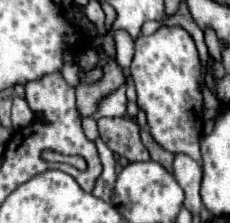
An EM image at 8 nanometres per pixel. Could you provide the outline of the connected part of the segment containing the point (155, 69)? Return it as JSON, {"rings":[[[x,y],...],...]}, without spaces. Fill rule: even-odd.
{"rings":[[[162,25],[154,35],[140,35],[134,43],[130,67],[138,93],[138,107],[148,115],[152,137],[172,153],[186,153],[200,161],[202,95],[198,89],[200,57],[192,35],[180,25]],[[198,121],[198,127],[196,127]]]}

